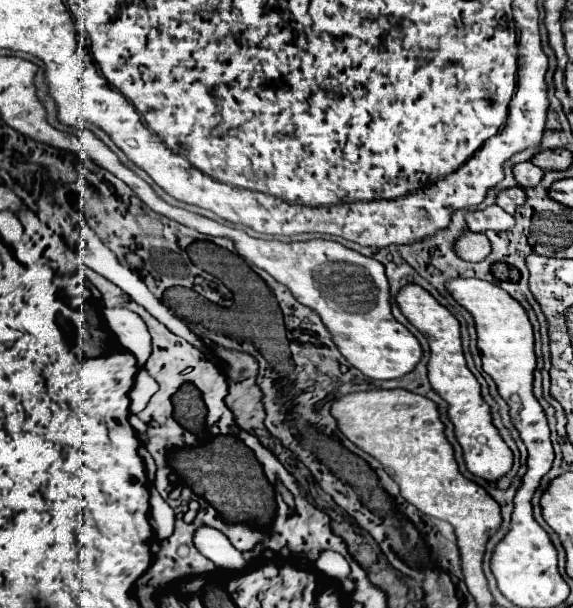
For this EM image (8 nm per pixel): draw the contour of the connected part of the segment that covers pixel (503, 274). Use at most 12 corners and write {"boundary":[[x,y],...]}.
{"boundary":[[496,263],[492,267],[494,277],[502,281],[518,281],[520,271]]}

